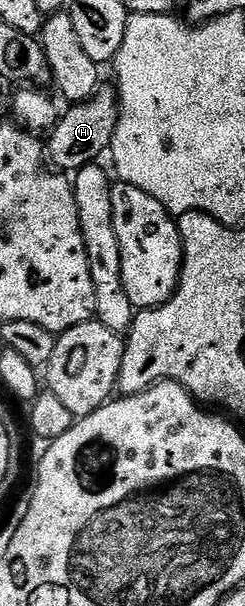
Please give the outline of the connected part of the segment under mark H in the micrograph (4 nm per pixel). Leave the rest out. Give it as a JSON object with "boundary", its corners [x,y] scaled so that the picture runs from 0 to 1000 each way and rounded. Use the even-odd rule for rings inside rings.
{"boundary":[[[408,142],[376,163],[278,175],[241,191],[237,203],[208,211],[184,236],[184,256],[212,277],[257,285],[302,285],[339,276],[376,274],[441,254],[461,219],[486,198],[486,153],[465,142]]]}

